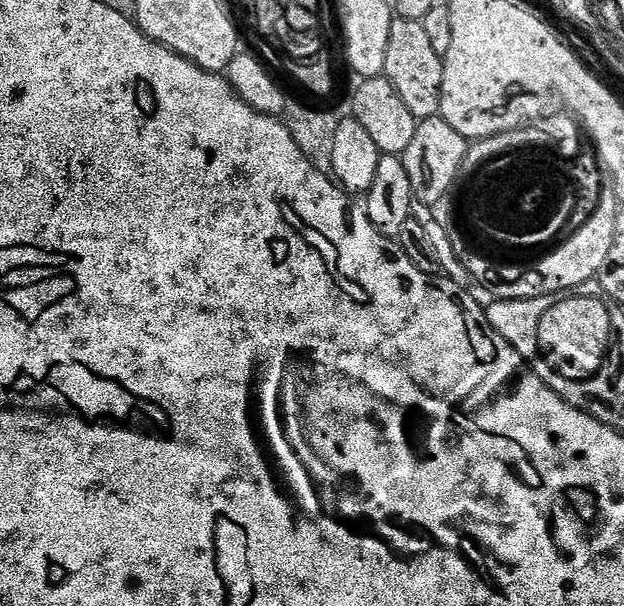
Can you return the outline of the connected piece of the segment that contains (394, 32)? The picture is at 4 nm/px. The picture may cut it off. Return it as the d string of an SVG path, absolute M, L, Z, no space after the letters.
M416 18L393 19L382 76L390 82L390 86L394 86L398 98L406 102L406 110L410 110L410 114L414 114L417 121L429 120L439 113L443 69L444 61L433 49L421 21Z

